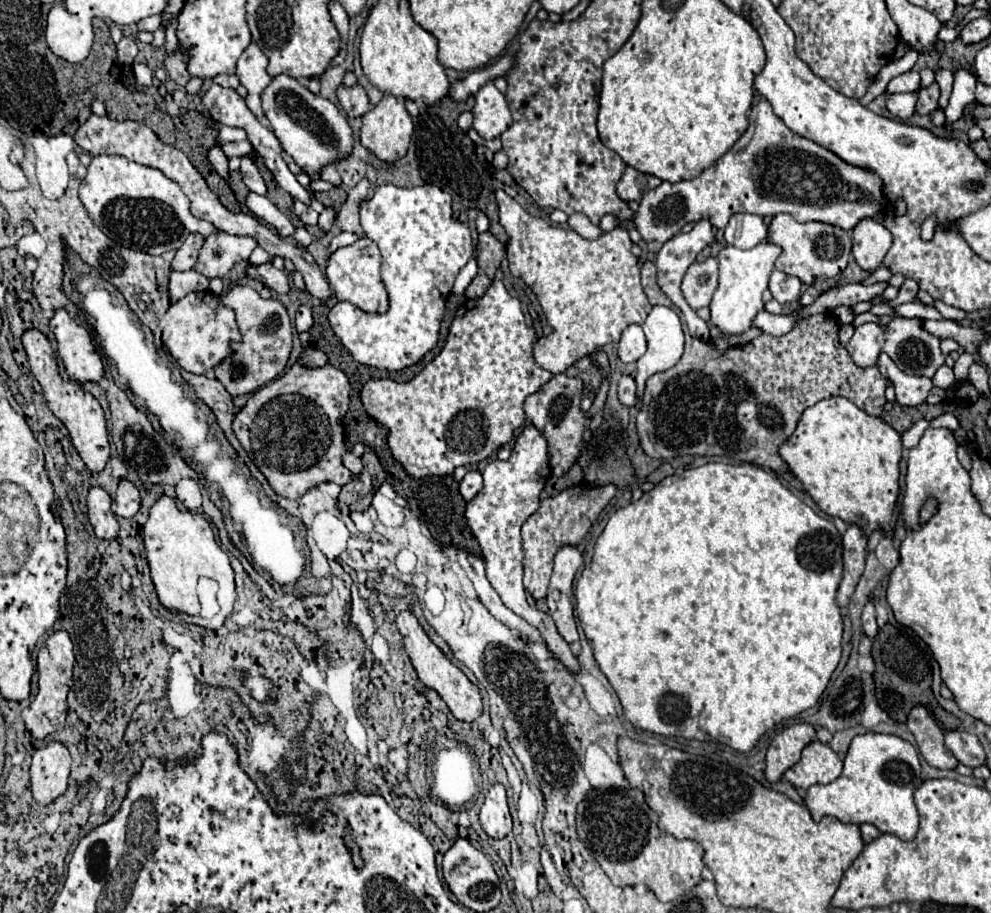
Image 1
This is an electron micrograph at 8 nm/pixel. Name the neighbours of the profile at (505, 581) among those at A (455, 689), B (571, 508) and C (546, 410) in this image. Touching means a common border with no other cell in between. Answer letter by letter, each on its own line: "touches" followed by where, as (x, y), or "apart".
A: apart
B: touches (522, 546)
C: touches (546, 441)

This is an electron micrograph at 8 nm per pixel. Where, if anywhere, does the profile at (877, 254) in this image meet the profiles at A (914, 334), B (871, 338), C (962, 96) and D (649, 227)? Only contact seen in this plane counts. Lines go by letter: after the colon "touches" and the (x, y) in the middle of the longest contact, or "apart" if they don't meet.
A: apart
B: apart
C: apart
D: touches (862, 219)

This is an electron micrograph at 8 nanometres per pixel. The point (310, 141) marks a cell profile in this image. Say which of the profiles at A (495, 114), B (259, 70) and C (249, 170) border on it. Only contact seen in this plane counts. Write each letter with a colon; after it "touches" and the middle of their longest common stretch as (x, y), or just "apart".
A: apart
B: touches (261, 100)
C: apart

